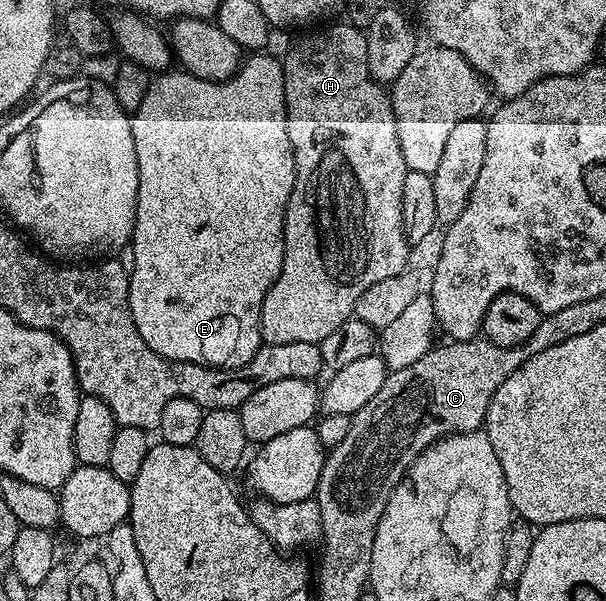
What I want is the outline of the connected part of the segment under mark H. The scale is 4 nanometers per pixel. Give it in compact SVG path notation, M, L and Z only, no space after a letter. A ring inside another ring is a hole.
M331 23L326 27L316 28L308 37L303 37L282 58L283 86L285 87L285 107L287 108L287 130L289 143L295 156L295 186L285 211L283 224L283 262L278 279L269 287L261 307L259 335L266 344L277 343L313 343L318 345L341 323L352 320L355 304L373 283L381 283L381 279L393 279L393 275L404 272L408 268L412 246L407 239L403 226L403 196L405 195L405 175L409 172L401 153L401 139L397 139L397 123L395 112L391 106L390 92L380 82L374 81L369 71L369 55L367 54L367 34L362 28L350 23Z

